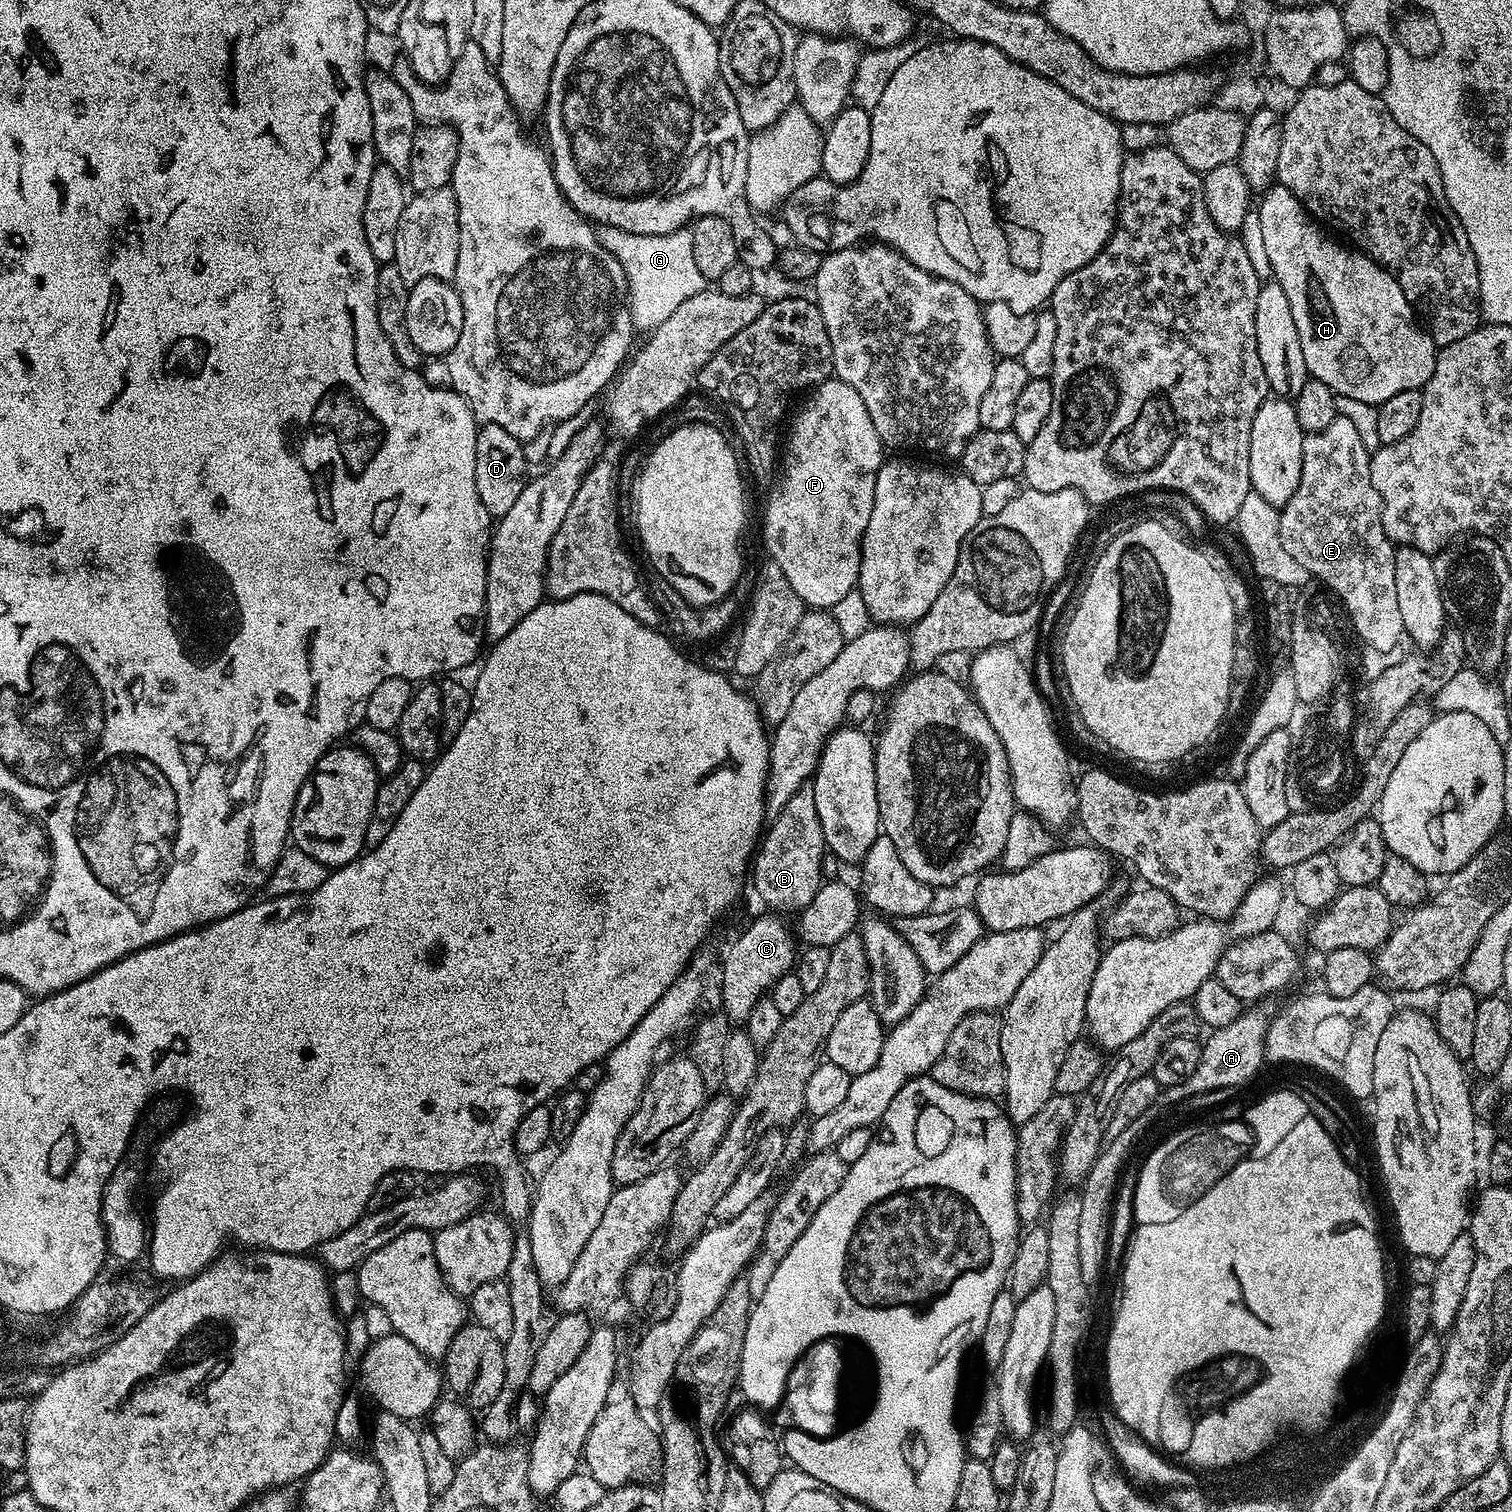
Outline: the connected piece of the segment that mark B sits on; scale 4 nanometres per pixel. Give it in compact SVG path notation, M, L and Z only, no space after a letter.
M809 782L790 794L790 802L786 802L786 806L782 806L780 813L767 825L750 864L751 887L753 884L761 902L769 904L772 907L769 909L777 913L789 914L808 908L826 880L824 856L826 847L822 823L818 818L814 784Z

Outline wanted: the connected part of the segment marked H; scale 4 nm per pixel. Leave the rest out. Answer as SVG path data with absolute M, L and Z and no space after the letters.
M1282 183L1263 190L1258 211L1272 275L1275 283L1286 290L1286 298L1290 298L1290 314L1294 314L1294 326L1298 326L1298 342L1302 342L1302 358L1306 358L1309 377L1326 382L1337 396L1358 398L1358 402L1373 406L1386 402L1398 390L1423 389L1430 374L1434 374L1438 346L1413 312L1396 279L1363 252L1343 248L1323 236L1299 198Z

